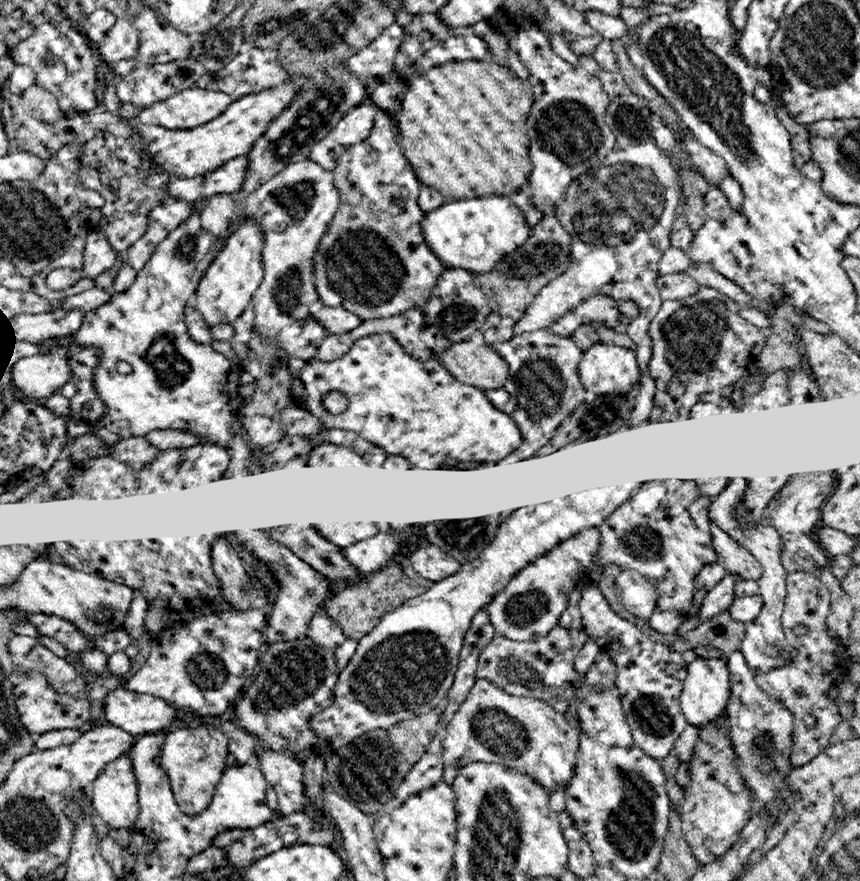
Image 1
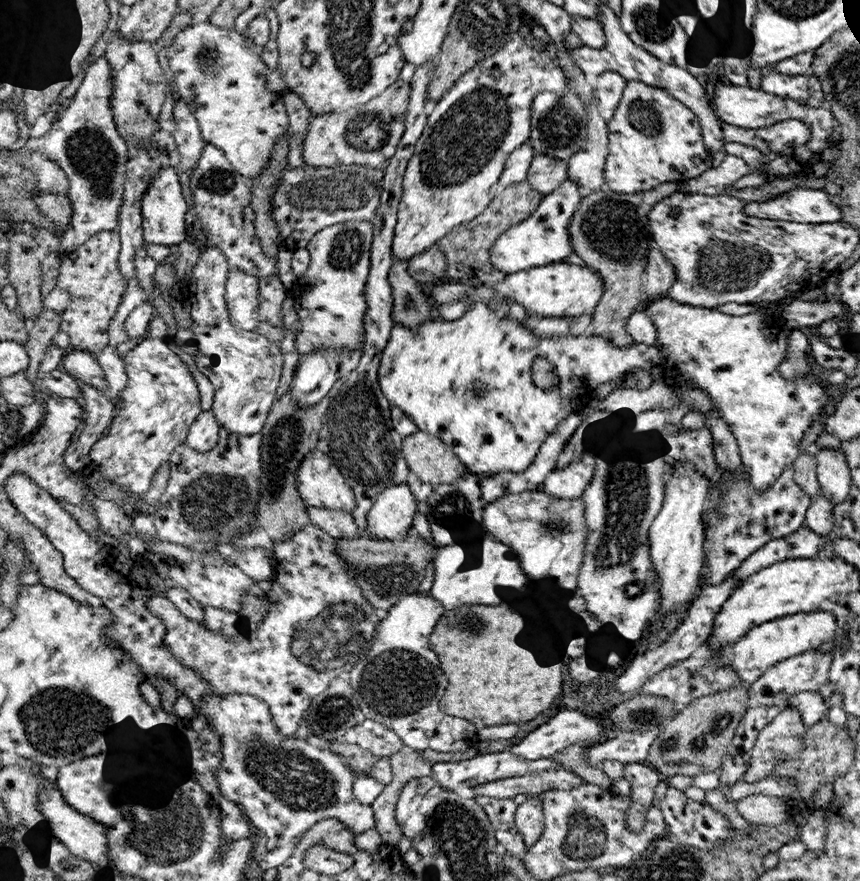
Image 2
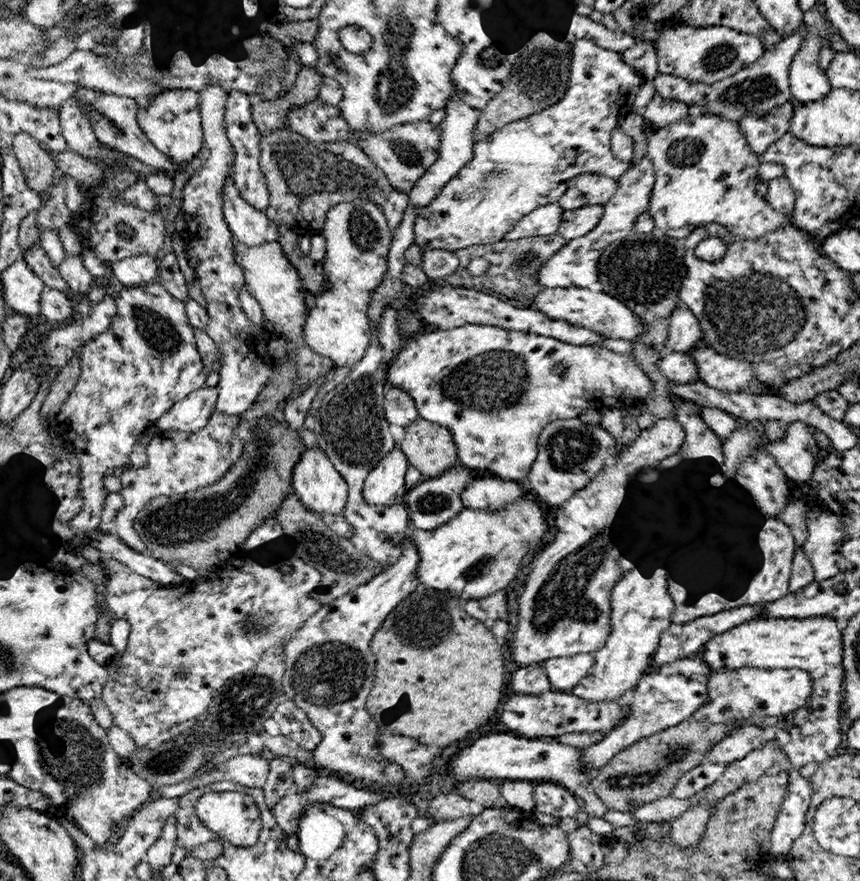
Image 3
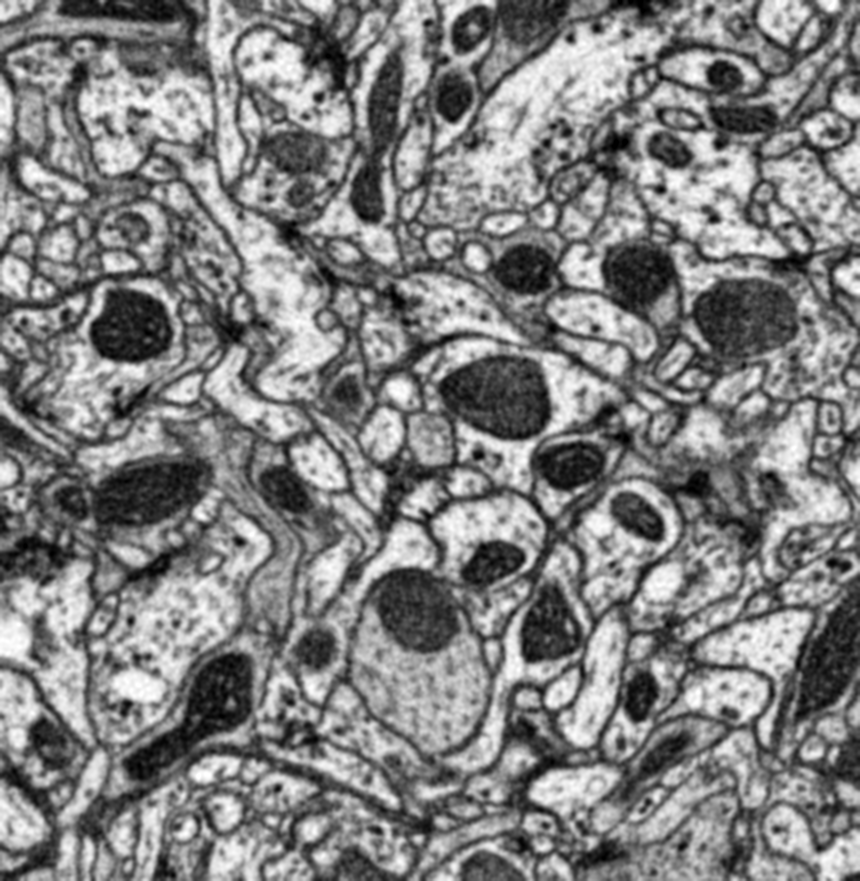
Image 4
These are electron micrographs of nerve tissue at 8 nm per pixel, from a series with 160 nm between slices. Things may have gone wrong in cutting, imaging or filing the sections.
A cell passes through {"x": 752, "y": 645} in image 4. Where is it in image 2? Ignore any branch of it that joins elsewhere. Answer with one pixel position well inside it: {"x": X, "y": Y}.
{"x": 791, "y": 586}

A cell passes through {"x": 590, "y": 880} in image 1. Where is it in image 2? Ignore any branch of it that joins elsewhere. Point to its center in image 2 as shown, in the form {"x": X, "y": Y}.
{"x": 235, "y": 3}

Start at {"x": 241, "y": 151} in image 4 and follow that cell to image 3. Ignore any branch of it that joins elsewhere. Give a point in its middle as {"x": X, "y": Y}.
{"x": 249, "y": 226}

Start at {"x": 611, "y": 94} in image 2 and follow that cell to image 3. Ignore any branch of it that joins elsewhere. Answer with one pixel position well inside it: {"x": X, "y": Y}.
{"x": 574, "y": 267}

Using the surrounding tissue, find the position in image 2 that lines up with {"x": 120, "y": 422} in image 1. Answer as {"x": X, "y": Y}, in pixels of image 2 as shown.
{"x": 765, "y": 320}

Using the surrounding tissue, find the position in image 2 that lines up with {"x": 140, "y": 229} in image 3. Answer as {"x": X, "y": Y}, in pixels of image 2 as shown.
{"x": 128, "y": 296}

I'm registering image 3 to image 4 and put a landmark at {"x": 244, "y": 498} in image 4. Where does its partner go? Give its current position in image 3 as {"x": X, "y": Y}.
{"x": 260, "y": 535}

